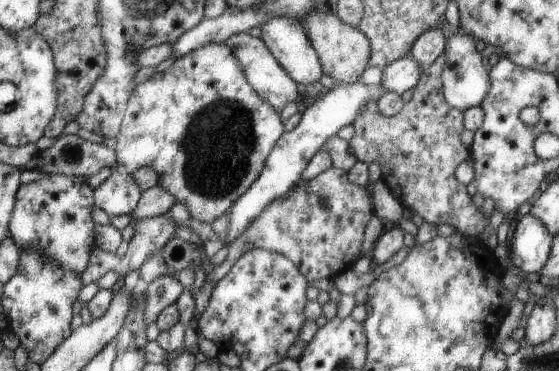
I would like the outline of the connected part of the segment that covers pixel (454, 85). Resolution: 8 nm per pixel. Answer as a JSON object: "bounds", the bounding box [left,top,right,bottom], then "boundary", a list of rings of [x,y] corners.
{"bounds":[441,26,491,112],"boundary":[[[459,26],[456,33],[451,33],[445,43],[443,55],[446,62],[443,66],[441,79],[446,102],[450,107],[457,108],[462,112],[469,108],[480,107],[484,97],[488,95],[488,91],[491,89],[486,54],[478,52],[474,37],[465,32],[462,26]]]}

